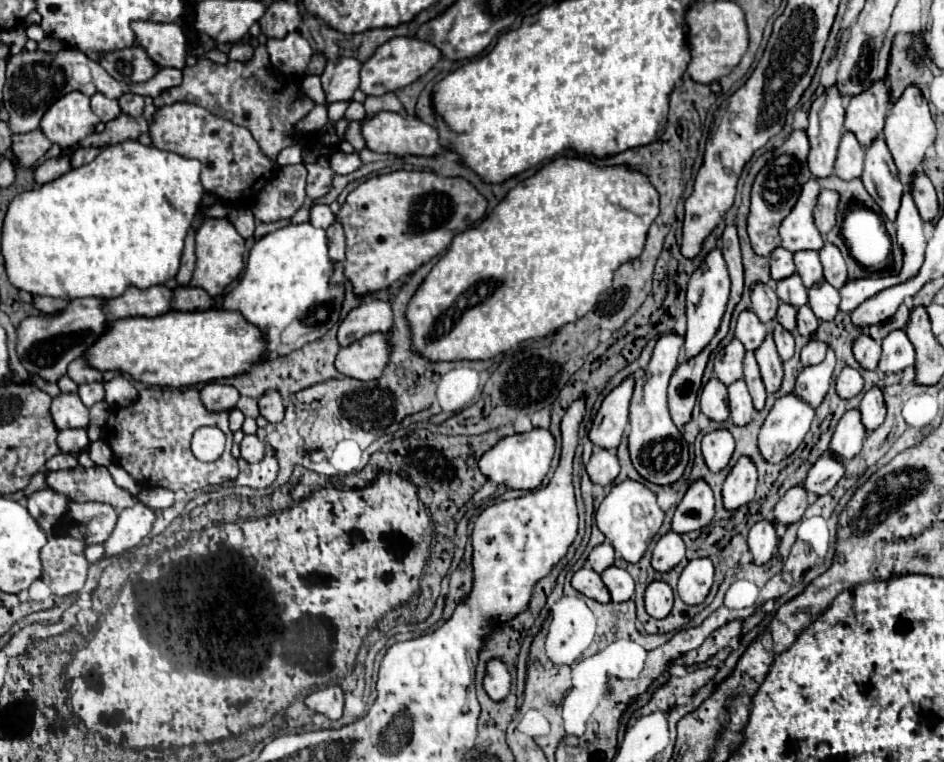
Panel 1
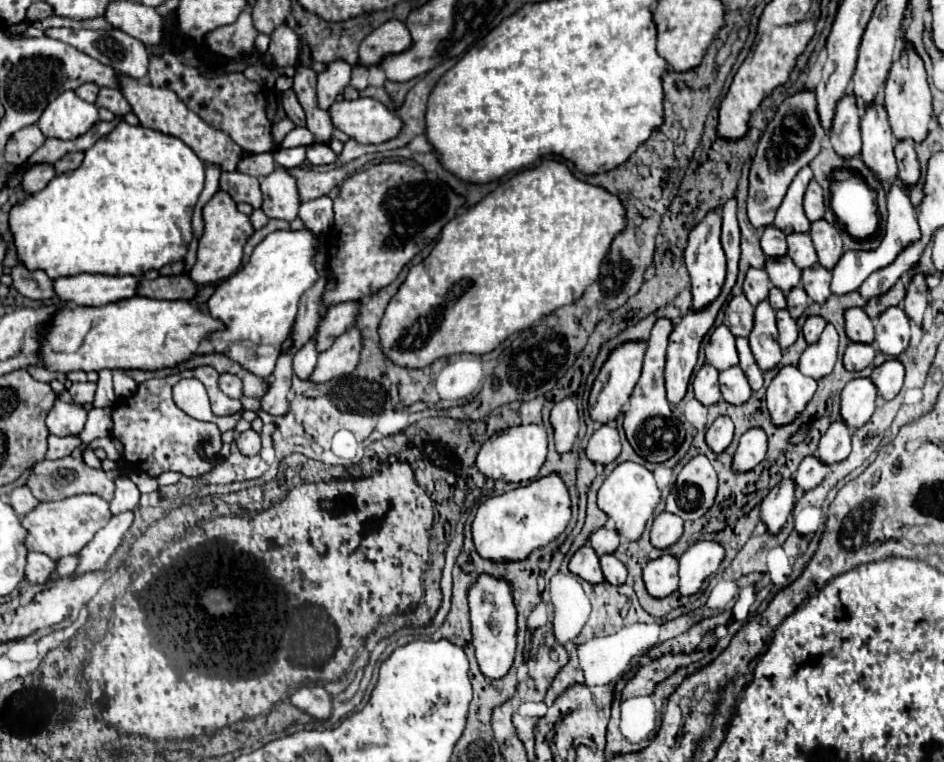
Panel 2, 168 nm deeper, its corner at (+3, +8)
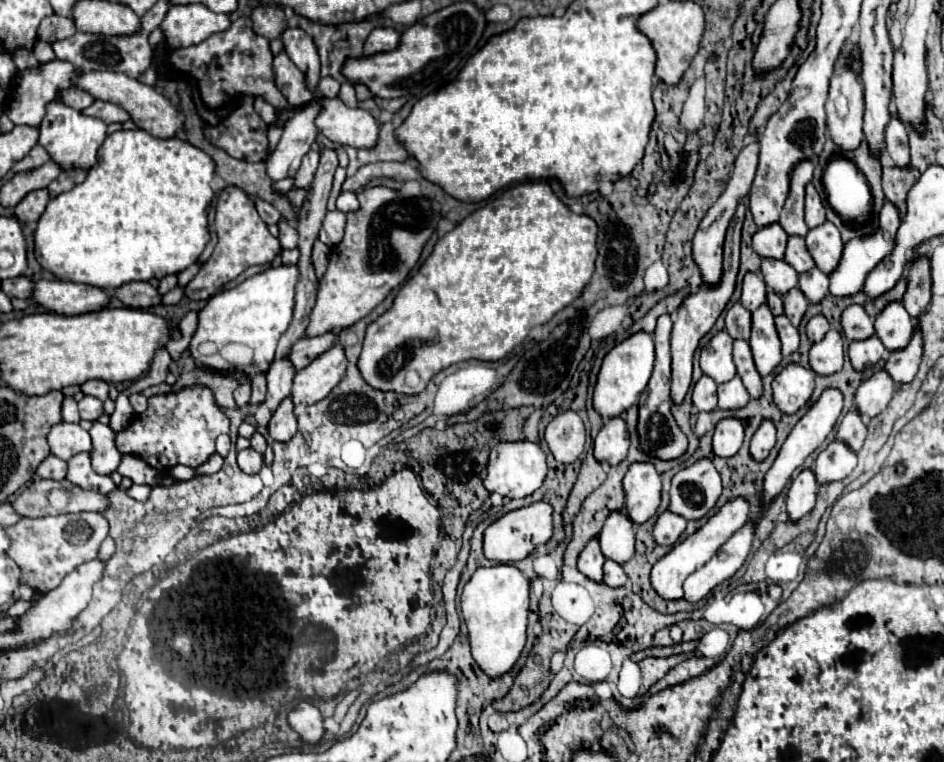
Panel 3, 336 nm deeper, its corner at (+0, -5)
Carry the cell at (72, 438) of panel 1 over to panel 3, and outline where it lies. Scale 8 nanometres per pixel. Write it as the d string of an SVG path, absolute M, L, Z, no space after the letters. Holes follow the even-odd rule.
M49 455L35 471L37 477L41 479L55 479L55 481L61 481L65 475L67 475L67 463L55 455Z

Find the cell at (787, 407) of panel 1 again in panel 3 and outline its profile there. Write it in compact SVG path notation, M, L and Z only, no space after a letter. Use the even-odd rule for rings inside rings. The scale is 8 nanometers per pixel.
M789 363L773 379L773 401L783 413L793 415L807 403L813 387L813 371L797 363Z

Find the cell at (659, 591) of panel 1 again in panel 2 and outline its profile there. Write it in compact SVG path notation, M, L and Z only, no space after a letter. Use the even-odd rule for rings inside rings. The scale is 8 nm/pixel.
M662 556L644 568L644 584L652 598L666 598L678 590L678 558Z

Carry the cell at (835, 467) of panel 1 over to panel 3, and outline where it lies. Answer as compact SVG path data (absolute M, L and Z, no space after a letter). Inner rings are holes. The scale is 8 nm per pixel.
M851 409L843 417L843 421L841 421L839 429L837 429L837 439L847 443L857 453L861 449L865 437L867 437L867 423L865 423L863 415L857 409Z

